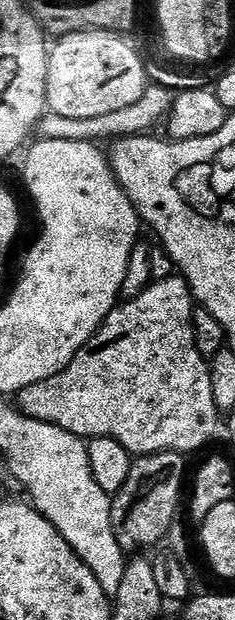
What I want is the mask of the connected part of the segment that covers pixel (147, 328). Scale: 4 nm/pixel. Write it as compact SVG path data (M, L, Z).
M175 274L166 280L152 281L149 287L143 290L143 294L139 294L139 298L118 303L117 307L113 309L113 313L101 323L100 330L87 342L87 346L83 346L83 350L79 350L79 354L75 354L73 361L62 372L55 374L55 378L47 378L43 382L35 382L35 386L27 386L27 390L16 393L16 409L23 416L29 416L31 419L38 419L39 422L57 426L61 430L80 436L86 442L98 440L99 438L111 438L115 442L119 442L119 446L126 448L134 457L151 456L156 452L190 454L189 452L199 451L216 434L219 413L215 406L215 394L211 394L209 365L195 346L195 334L193 333L194 307L193 291L181 275Z

